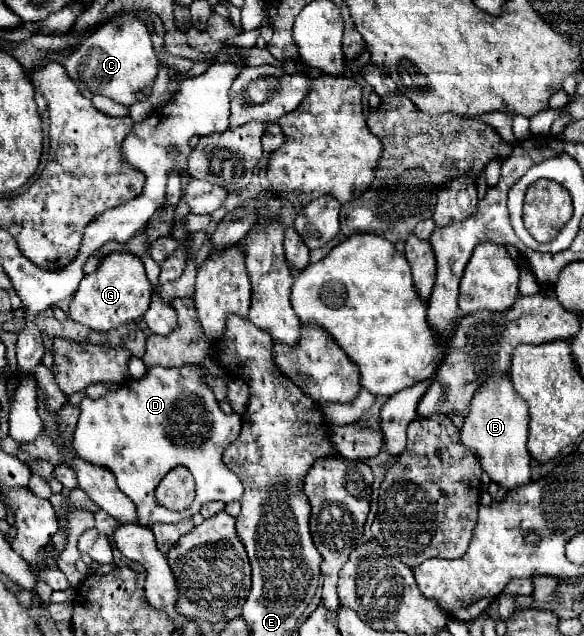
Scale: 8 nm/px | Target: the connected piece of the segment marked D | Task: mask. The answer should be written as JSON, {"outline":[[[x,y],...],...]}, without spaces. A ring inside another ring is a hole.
{"outline":[[[212,354],[206,356],[204,364],[198,366],[182,366],[182,368],[148,368],[146,376],[140,380],[130,380],[120,386],[120,390],[110,390],[100,398],[84,398],[80,402],[80,418],[76,424],[72,448],[76,456],[90,464],[100,464],[108,468],[116,476],[118,488],[136,504],[138,518],[144,526],[152,526],[154,522],[180,522],[184,518],[192,518],[202,504],[212,500],[234,502],[242,498],[242,482],[236,478],[232,470],[228,470],[222,462],[222,452],[228,444],[232,444],[242,428],[242,420],[238,414],[224,414],[212,394],[212,390],[204,384],[202,372],[210,372],[214,376],[224,376],[224,368],[214,362]],[[186,464],[196,480],[196,498],[190,508],[182,512],[172,512],[160,506],[154,498],[154,490],[160,480],[168,474],[170,468]]]}

